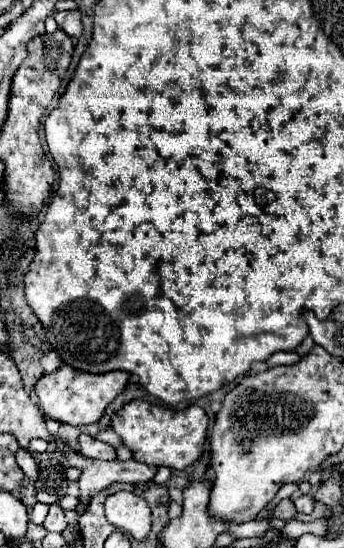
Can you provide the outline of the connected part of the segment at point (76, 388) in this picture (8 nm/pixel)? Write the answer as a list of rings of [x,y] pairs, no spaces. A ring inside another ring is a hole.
[[[61,366],[53,374],[45,374],[39,378],[35,384],[35,394],[37,394],[37,404],[43,410],[43,416],[47,420],[57,420],[73,426],[81,424],[93,424],[97,422],[107,404],[125,388],[129,374],[127,372],[105,372],[105,374],[87,374],[79,372],[71,366]]]

